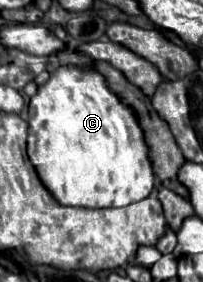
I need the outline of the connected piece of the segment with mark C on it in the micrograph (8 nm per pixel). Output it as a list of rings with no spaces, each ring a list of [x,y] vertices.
[[[63,65],[51,73],[45,85],[39,87],[37,95],[33,95],[29,101],[27,153],[39,173],[39,179],[61,205],[125,207],[149,197],[149,193],[155,189],[149,147],[145,147],[137,113],[131,105],[121,101],[105,77],[95,69]]]

